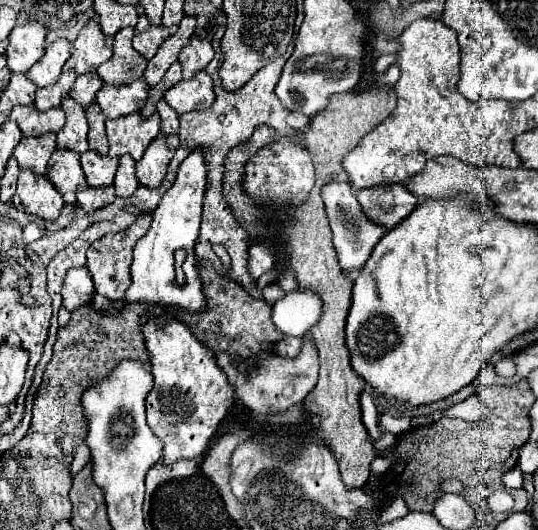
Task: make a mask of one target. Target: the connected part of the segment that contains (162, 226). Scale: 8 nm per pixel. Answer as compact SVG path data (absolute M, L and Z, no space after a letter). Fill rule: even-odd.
M201 147L193 149L183 163L179 165L177 179L171 185L171 189L163 195L157 209L153 211L153 223L151 229L143 235L143 239L137 241L133 249L133 265L131 265L131 287L127 289L125 301L116 301L115 307L123 307L124 303L143 303L149 307L163 307L163 309L183 309L187 313L201 313L207 307L207 297L203 293L203 281L199 277L197 269L197 255L195 255L195 243L199 237L201 227L201 213L203 213L203 201L207 191L207 165L205 165L205 153ZM177 249L185 249L187 257L183 261L183 271L187 277L187 285L179 287L175 281L173 271L173 253Z

